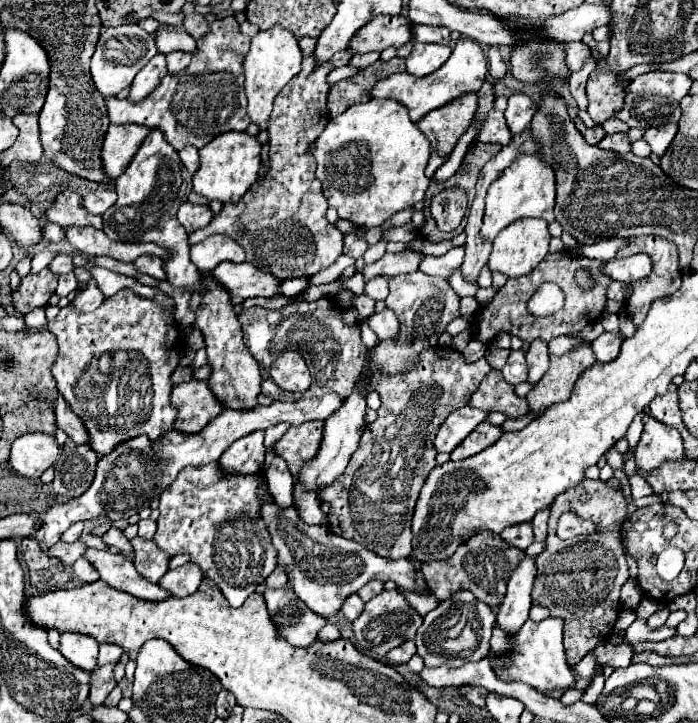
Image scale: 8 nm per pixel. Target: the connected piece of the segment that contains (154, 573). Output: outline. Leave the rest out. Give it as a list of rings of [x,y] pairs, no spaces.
[[[141,537],[131,539],[133,551],[135,551],[135,567],[137,571],[141,571],[141,575],[145,579],[149,579],[151,583],[157,583],[165,573],[167,573],[167,565],[169,565],[169,557],[153,543]]]

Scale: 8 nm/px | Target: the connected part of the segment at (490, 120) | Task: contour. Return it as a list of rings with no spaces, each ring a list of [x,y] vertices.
[[[497,97],[495,99],[495,107],[491,109],[483,129],[479,131],[479,141],[481,143],[499,143],[499,145],[507,145],[511,141],[511,133],[509,127],[505,123],[505,107],[507,107],[507,97]]]

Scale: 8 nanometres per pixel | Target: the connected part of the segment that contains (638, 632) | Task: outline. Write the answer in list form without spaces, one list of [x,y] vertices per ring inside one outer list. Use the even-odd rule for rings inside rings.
[[[637,619],[637,621],[625,631],[625,643],[635,645],[635,643],[641,643],[641,641],[663,641],[663,639],[669,639],[669,637],[673,637],[673,635],[675,635],[675,629],[667,629],[667,627],[649,629],[643,619]]]

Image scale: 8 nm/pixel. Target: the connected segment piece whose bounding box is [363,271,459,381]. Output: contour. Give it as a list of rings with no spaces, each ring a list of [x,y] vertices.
[[[421,271],[391,277],[385,303],[399,317],[399,325],[403,325],[403,329],[395,341],[381,341],[369,349],[363,369],[363,379],[369,381],[377,373],[405,373],[411,365],[415,365],[415,361],[419,361],[419,353],[423,353],[423,349],[439,347],[439,335],[445,333],[447,325],[455,317],[459,317],[459,297],[449,287],[449,283],[441,277],[429,277]]]

